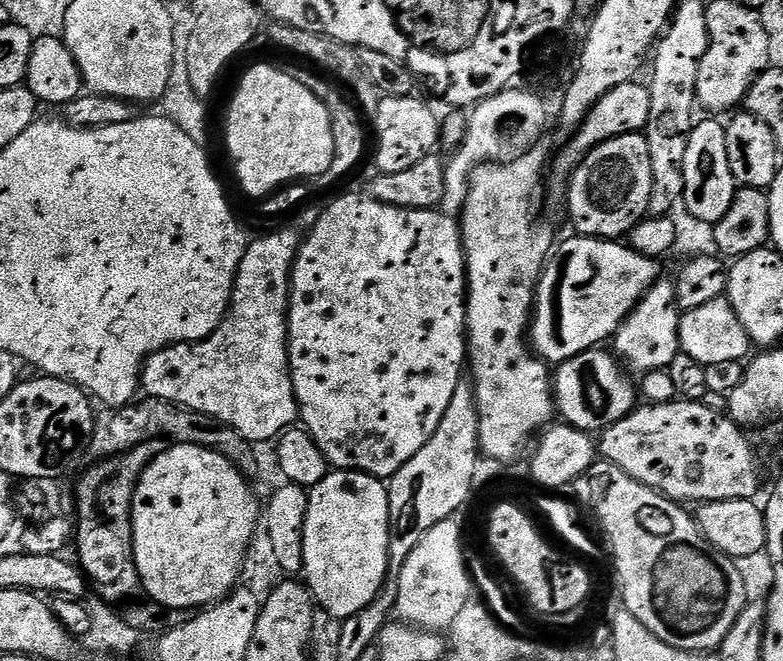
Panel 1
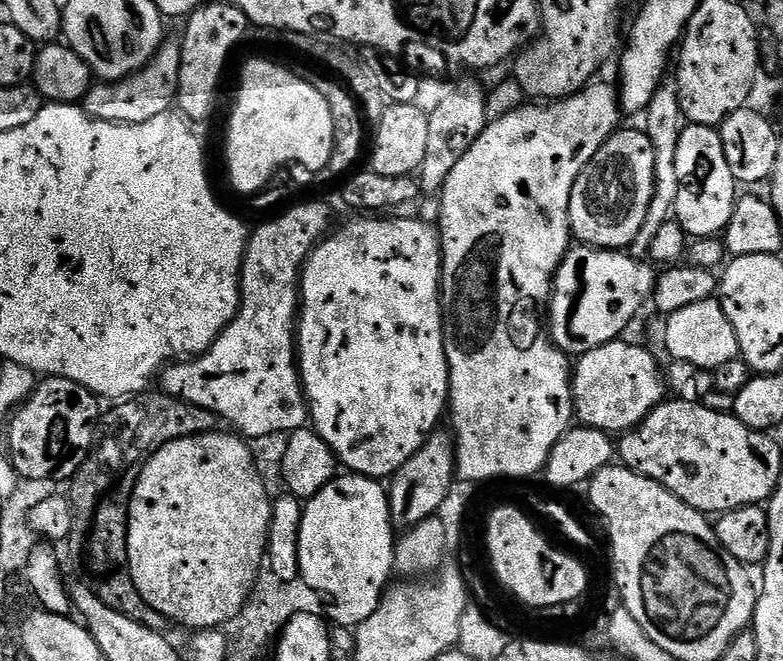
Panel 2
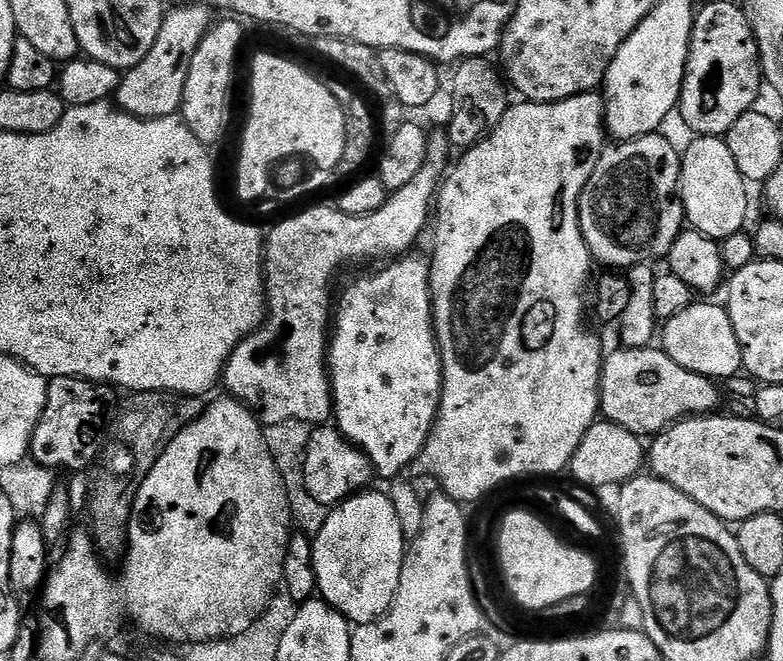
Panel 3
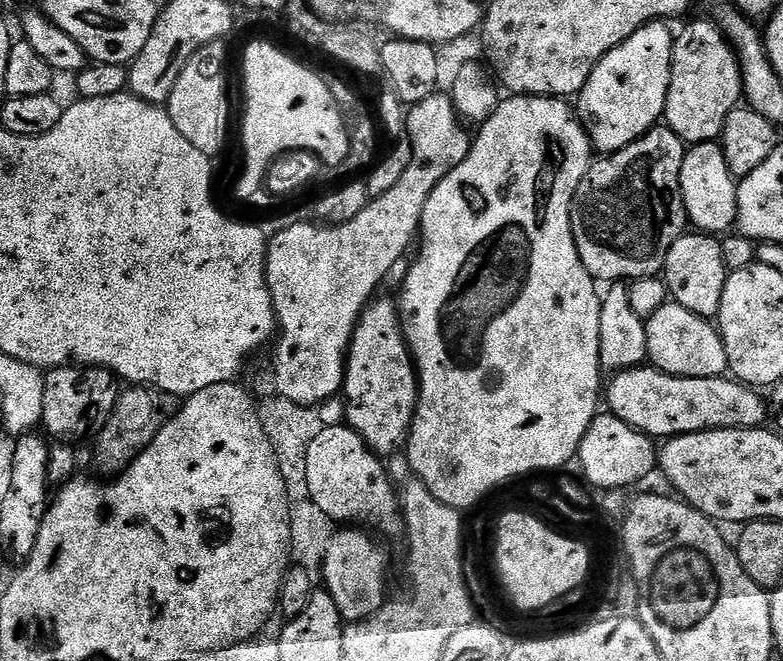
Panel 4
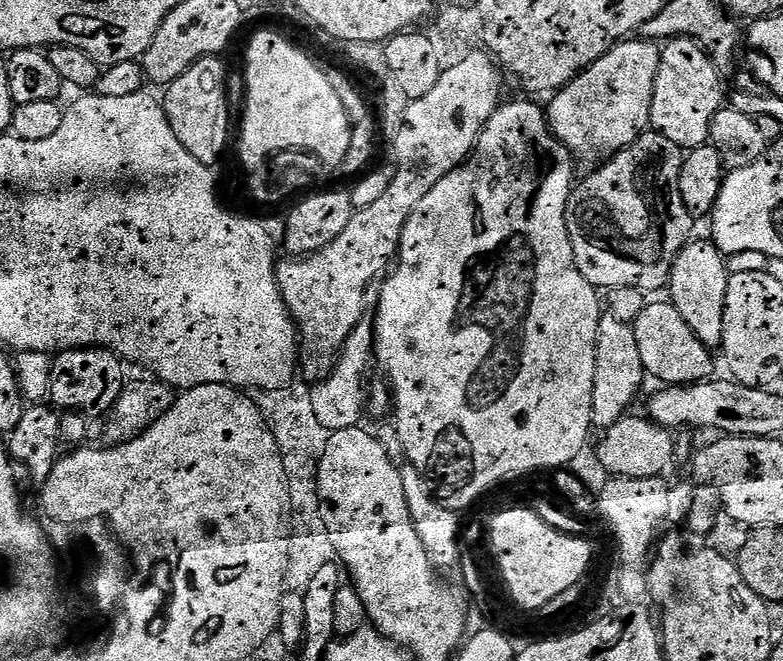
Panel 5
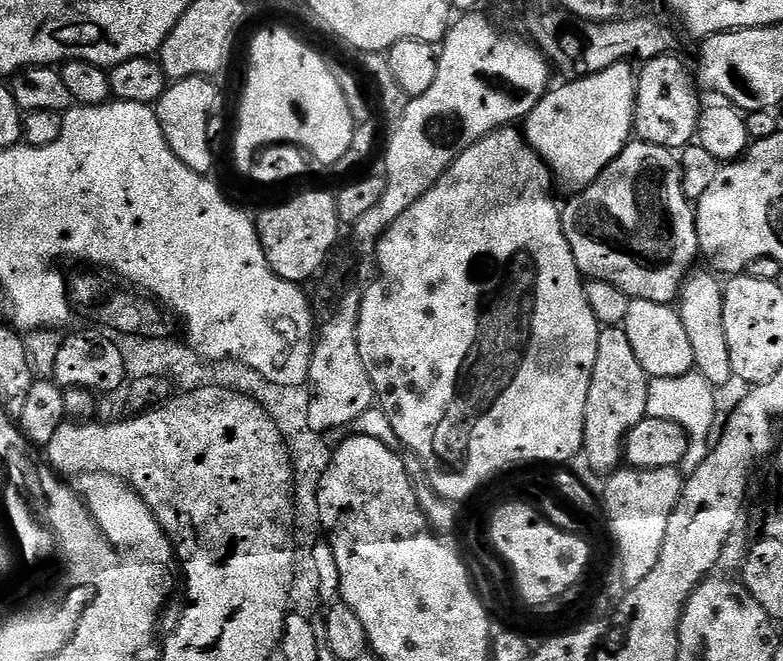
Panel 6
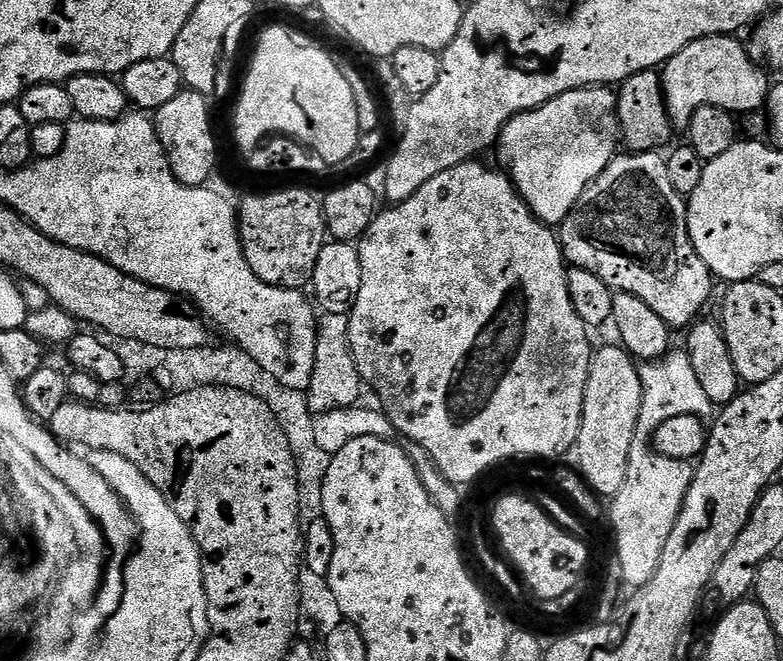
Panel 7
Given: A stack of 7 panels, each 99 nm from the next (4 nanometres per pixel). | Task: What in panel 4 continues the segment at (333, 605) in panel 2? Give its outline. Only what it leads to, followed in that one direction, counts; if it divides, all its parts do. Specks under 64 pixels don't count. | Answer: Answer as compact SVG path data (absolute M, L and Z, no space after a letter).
M342 528L335 531L328 540L327 550L322 553L320 574L324 576L324 588L334 600L336 608L345 623L356 623L372 616L377 609L383 607L384 578L386 576L386 560L381 548L360 528Z

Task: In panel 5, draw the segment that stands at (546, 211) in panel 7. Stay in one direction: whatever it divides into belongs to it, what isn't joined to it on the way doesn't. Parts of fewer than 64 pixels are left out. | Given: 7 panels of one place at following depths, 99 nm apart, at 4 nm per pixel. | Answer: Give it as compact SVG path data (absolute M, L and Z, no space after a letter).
M629 38L619 44L612 45L612 49L602 58L598 58L589 68L584 69L579 76L576 76L569 84L565 84L551 97L552 105L547 105L546 115L548 117L548 127L551 128L560 141L571 150L573 157L588 166L599 166L606 160L611 160L613 156L618 155L624 148L629 148L639 136L649 127L648 119L650 118L650 102L654 98L654 80L658 74L658 62L660 61L661 45L659 43L646 40L643 38Z

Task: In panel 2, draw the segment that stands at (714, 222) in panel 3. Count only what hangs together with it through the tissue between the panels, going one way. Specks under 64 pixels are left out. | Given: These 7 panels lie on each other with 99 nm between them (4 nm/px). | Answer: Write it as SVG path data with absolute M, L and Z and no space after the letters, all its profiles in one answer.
M688 124L678 138L678 202L674 213L675 223L683 226L692 238L716 238L727 228L736 209L738 185L730 174L730 162L726 162L726 150L722 150L719 131L710 124Z

